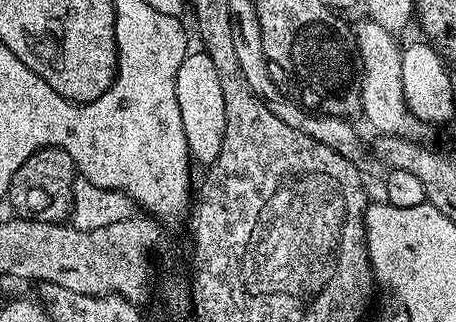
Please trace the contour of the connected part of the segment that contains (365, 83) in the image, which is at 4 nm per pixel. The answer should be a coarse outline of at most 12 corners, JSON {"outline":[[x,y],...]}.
{"outline":[[365,17],[360,114],[385,137],[428,140],[403,97],[402,46]]}

